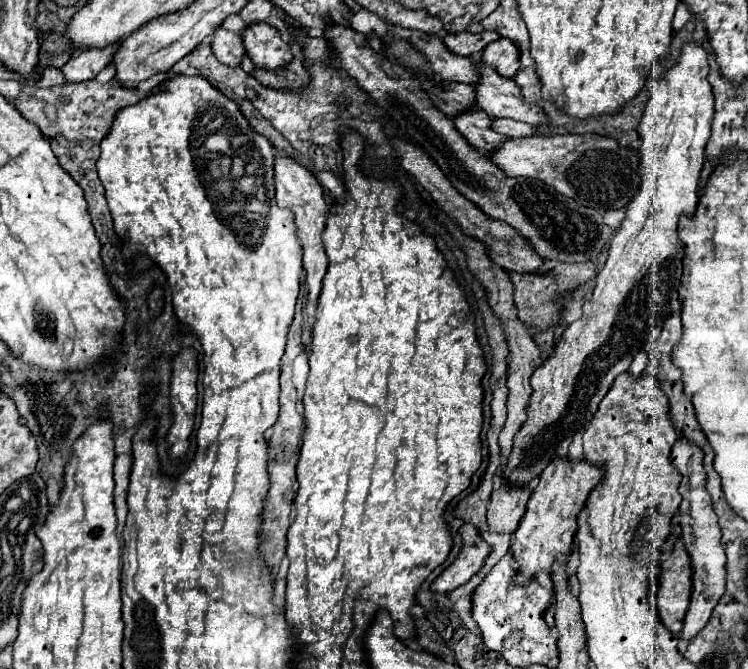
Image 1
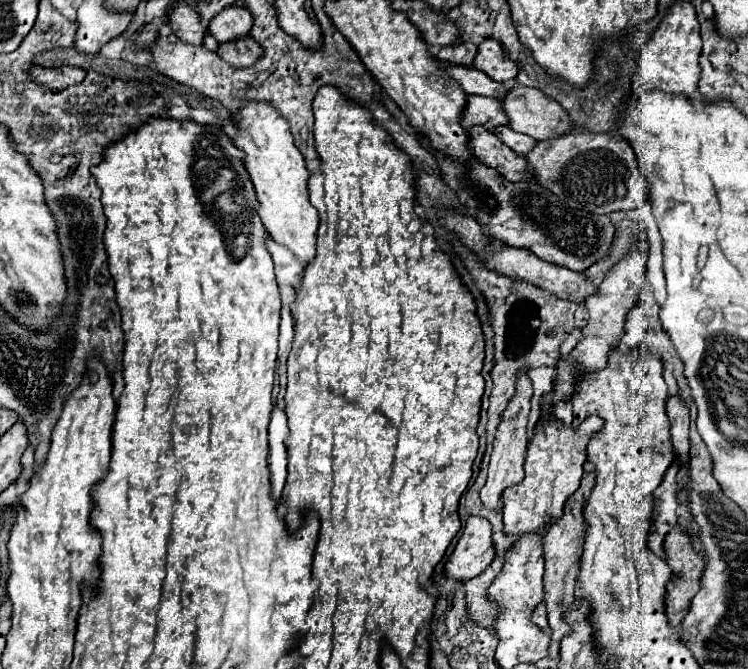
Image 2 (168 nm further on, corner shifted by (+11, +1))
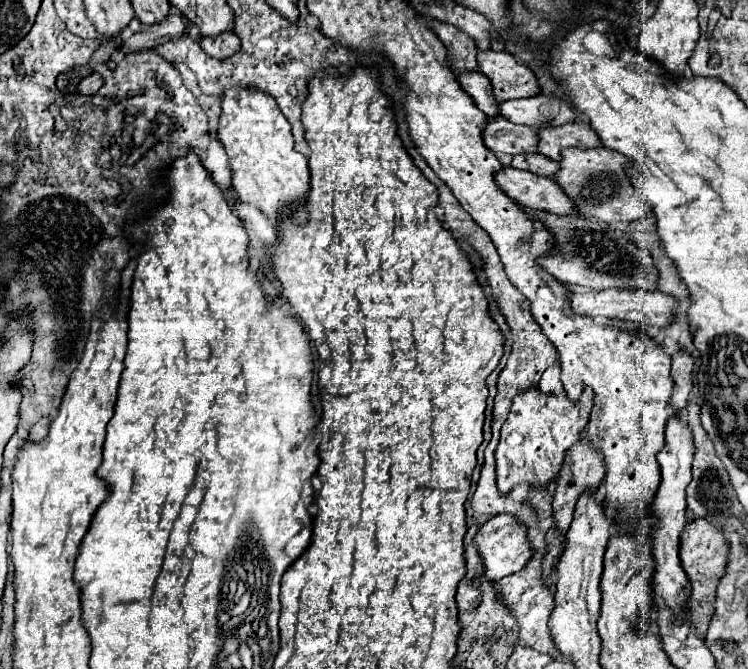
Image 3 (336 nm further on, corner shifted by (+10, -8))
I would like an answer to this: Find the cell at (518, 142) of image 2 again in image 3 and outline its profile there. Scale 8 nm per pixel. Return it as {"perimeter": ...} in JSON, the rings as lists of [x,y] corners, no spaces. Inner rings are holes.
{"perimeter":[[[524,154],[524,156],[514,156],[512,162],[510,162],[512,168],[518,168],[518,170],[528,170],[532,174],[538,174],[538,176],[546,176],[546,178],[554,178],[560,164],[542,156],[542,154]]]}

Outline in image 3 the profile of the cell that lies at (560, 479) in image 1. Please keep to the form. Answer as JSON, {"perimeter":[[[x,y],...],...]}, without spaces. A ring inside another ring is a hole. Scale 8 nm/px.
{"perimeter":[[[528,388],[512,398],[508,420],[502,426],[500,444],[494,450],[498,490],[508,494],[514,486],[526,482],[530,486],[548,486],[558,476],[566,450],[580,438],[582,428],[588,422],[594,394],[584,388],[574,402],[566,394],[544,394],[538,388]]]}

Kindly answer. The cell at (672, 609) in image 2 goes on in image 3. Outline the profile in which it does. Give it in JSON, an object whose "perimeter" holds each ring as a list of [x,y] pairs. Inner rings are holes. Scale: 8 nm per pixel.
{"perimeter":[[[698,518],[694,522],[686,524],[686,530],[682,534],[682,546],[680,546],[680,558],[682,558],[682,566],[692,582],[692,594],[690,594],[690,620],[694,622],[694,626],[698,628],[698,634],[704,638],[708,632],[708,624],[714,616],[714,600],[716,600],[716,588],[720,578],[724,576],[726,570],[726,562],[728,562],[728,552],[730,546],[726,542],[726,538],[722,536],[722,532],[712,526],[708,520]]]}

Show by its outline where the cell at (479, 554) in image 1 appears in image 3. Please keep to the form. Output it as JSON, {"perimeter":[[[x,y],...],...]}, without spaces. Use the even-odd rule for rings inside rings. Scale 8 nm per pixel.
{"perimeter":[[[512,514],[494,516],[490,522],[486,522],[486,526],[476,536],[476,548],[484,562],[486,576],[494,578],[494,580],[500,580],[504,576],[520,572],[534,554],[534,548],[530,546],[528,536],[526,536],[526,526]]]}

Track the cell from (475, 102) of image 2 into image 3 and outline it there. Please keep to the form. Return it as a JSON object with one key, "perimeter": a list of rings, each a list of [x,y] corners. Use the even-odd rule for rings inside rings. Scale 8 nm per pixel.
{"perimeter":[[[498,116],[496,120],[488,120],[486,132],[484,132],[486,146],[496,154],[532,154],[538,152],[538,134],[530,126],[512,124],[504,116]]]}

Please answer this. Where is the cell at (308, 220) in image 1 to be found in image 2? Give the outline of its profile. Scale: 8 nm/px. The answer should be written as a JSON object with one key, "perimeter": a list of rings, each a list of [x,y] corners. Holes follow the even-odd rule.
{"perimeter":[[[247,103],[239,113],[233,115],[237,125],[237,135],[233,143],[245,151],[245,167],[249,169],[251,181],[261,203],[259,217],[273,241],[287,247],[303,267],[307,267],[317,249],[317,209],[309,203],[309,171],[305,167],[303,155],[293,145],[293,135],[289,123],[265,103]]]}

